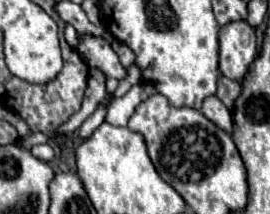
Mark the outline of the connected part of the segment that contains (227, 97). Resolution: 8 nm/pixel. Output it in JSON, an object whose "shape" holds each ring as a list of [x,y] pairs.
{"shape":[[[223,76],[219,78],[219,82],[217,82],[217,98],[229,110],[233,110],[233,104],[239,98],[239,94],[241,94],[241,84],[239,82],[231,82],[229,78],[223,78]]]}

